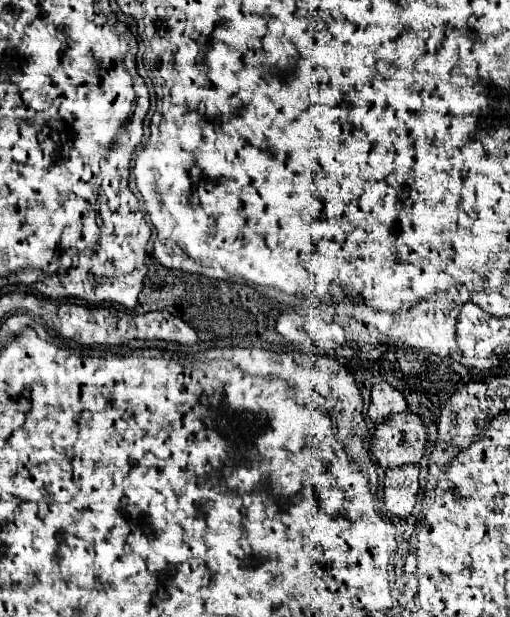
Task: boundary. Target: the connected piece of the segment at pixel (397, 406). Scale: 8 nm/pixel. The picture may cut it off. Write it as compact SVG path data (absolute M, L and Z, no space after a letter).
M380 382L372 386L372 402L368 408L368 418L372 422L382 422L390 414L400 414L408 410L404 396L392 388L388 382Z

